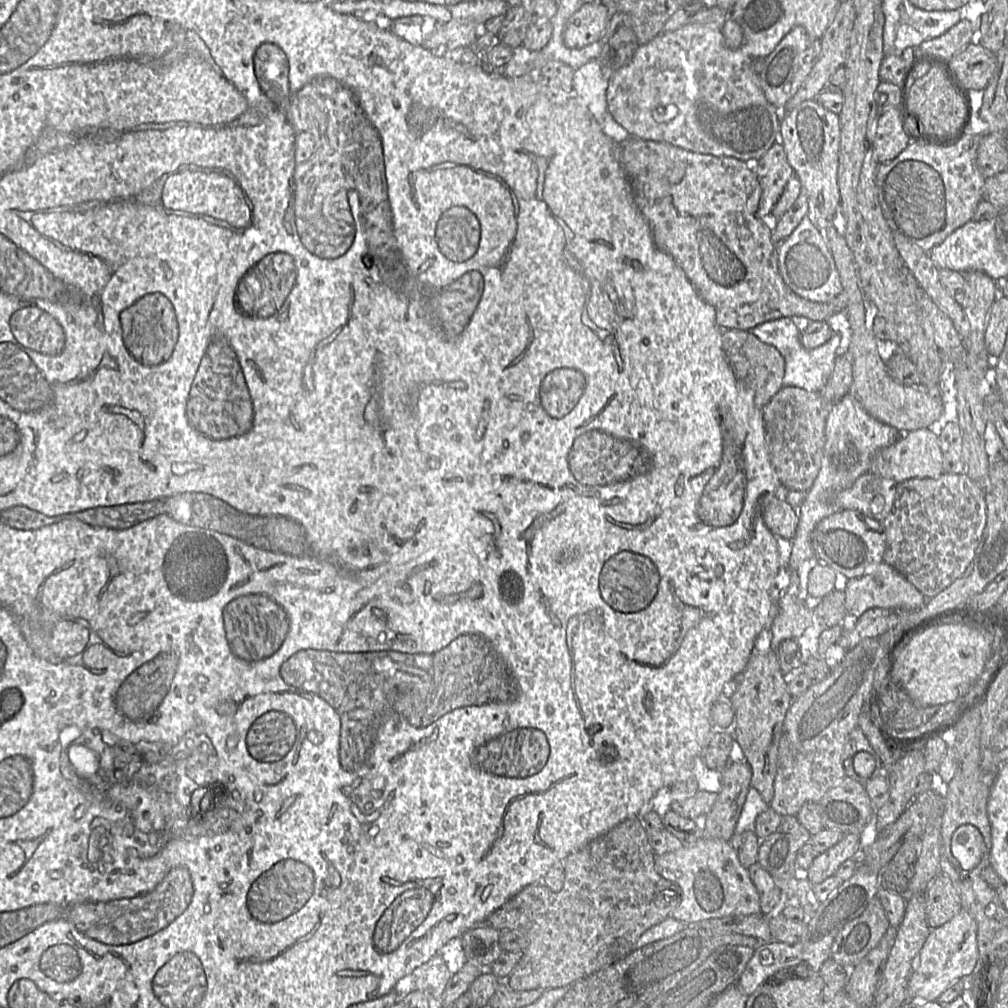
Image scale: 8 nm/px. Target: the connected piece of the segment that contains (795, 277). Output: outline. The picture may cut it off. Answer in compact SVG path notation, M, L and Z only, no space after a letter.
M807 215L793 232L777 245L778 270L786 285L809 301L824 303L843 292L831 250Z

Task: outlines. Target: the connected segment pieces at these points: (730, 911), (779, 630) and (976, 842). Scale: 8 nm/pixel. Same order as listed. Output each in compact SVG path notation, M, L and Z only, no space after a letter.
M702 832L702 837L695 843L655 856L655 870L680 887L680 902L670 915L686 924L761 913L758 891L729 841L706 837Z
M791 583L777 601L777 615L771 626L771 650L776 653L780 644L787 639L798 639L806 628L815 622L814 609L808 608L799 598L799 583Z
M963 824L952 835L951 851L962 869L972 870L984 854L983 836L973 825Z

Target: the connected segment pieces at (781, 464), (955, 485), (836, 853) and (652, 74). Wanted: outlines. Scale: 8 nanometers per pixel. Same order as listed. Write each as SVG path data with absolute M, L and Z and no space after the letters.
M844 354L836 358L832 373L819 392L783 386L762 408L766 442L772 466L782 486L806 493L821 466L826 417L833 404L849 393L852 364Z
M965 474L899 482L893 508L884 521L886 546L883 562L895 568L926 598L933 598L959 578L975 556L986 526L986 492Z
M845 833L837 844L813 860L807 872L807 879L811 885L819 884L834 876L838 867L854 856L859 846L859 834Z
M699 23L687 24L671 32L661 32L651 41L640 45L629 64L616 70L609 79L606 91L608 110L614 120L627 130L630 136L644 140L666 142L671 145L701 154L718 157L733 157L752 166L756 163L780 138L782 110L771 104L765 97L760 85L759 75L755 75L751 68L751 59L741 48L730 49L725 44L721 29Z

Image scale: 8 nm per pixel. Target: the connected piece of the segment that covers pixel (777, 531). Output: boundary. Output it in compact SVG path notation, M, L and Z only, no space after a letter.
M774 494L761 500L762 518L766 527L776 536L792 540L799 523L798 511Z

